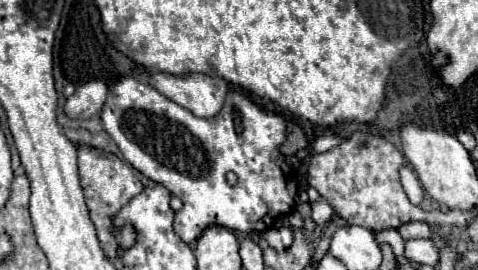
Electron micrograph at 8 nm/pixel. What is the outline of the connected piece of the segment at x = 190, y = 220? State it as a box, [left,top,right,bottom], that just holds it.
[101,75,297,243]

